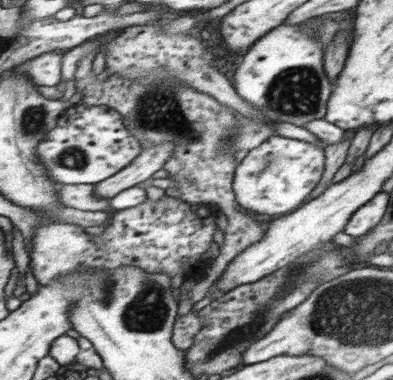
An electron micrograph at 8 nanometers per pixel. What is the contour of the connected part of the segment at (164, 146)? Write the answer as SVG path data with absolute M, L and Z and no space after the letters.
M169 141L143 149L138 157L135 157L118 173L95 184L94 194L102 199L112 199L121 191L150 179L169 160L173 149L174 146Z

